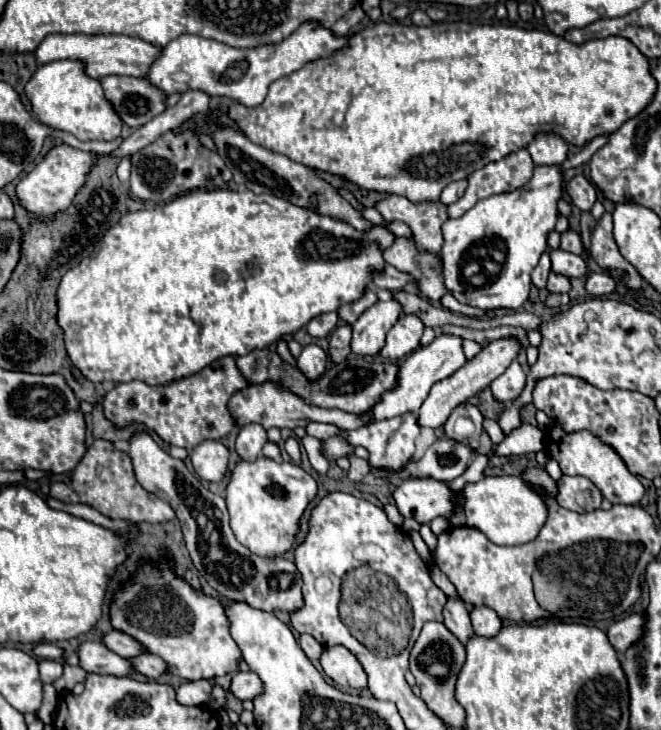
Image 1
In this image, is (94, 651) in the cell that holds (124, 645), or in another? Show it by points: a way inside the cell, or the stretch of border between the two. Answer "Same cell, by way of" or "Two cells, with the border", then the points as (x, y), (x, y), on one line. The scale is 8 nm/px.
Two cells, with the border (99, 640), (109, 650), (111, 650), (111, 652), (115, 652), (115, 654), (118, 654), (123, 658), (129, 659)

